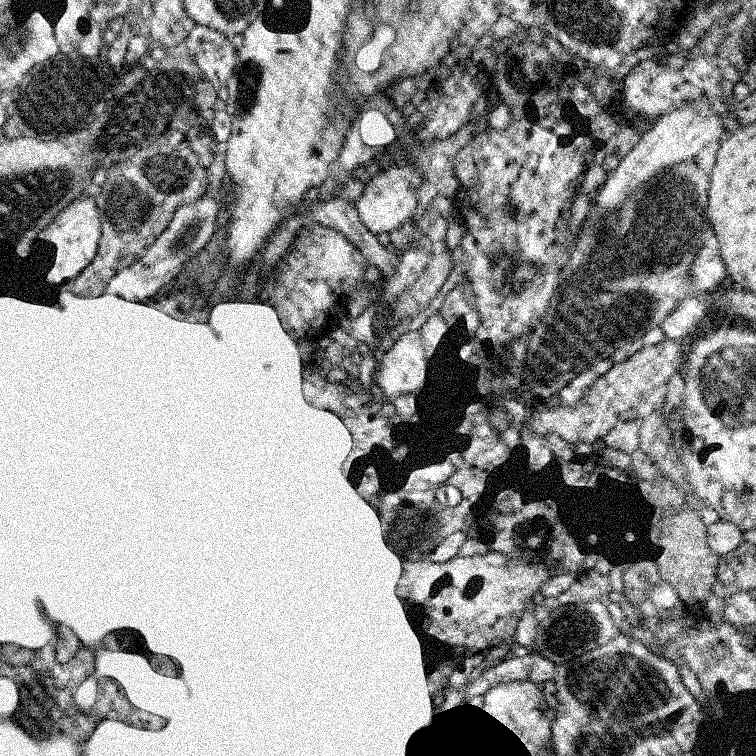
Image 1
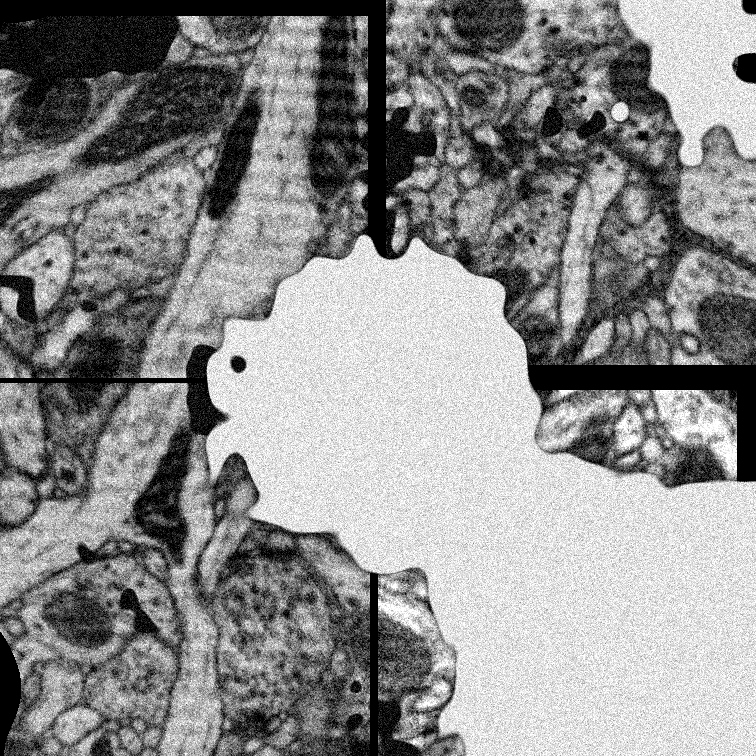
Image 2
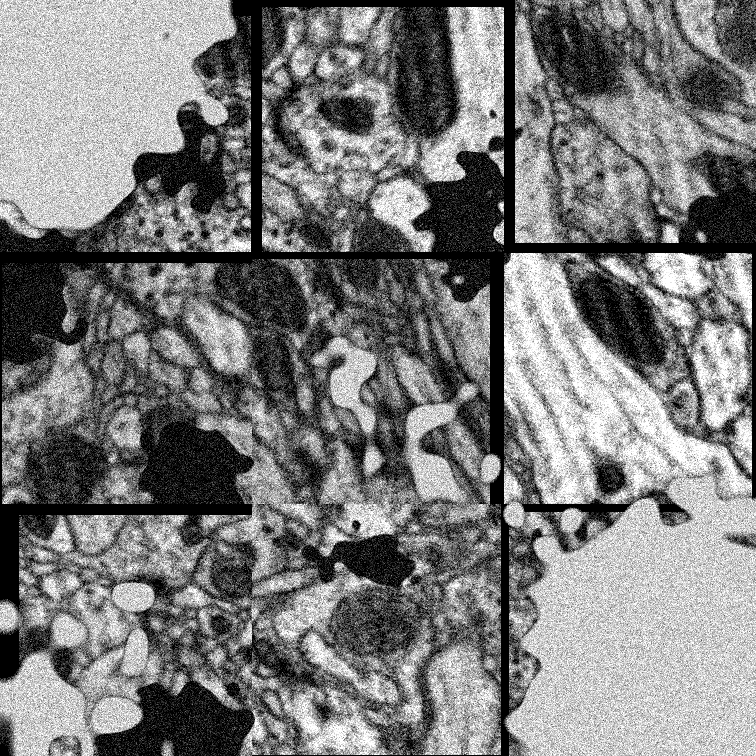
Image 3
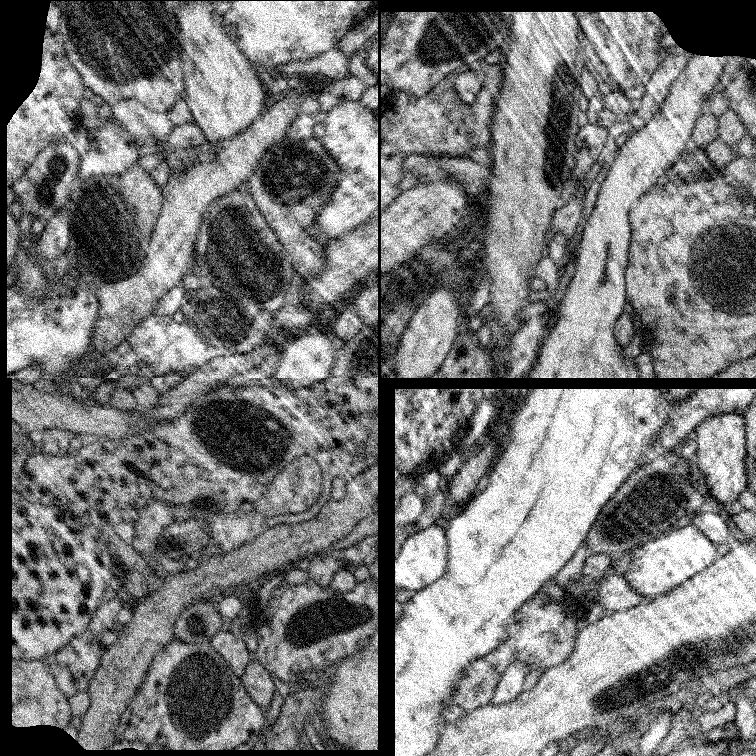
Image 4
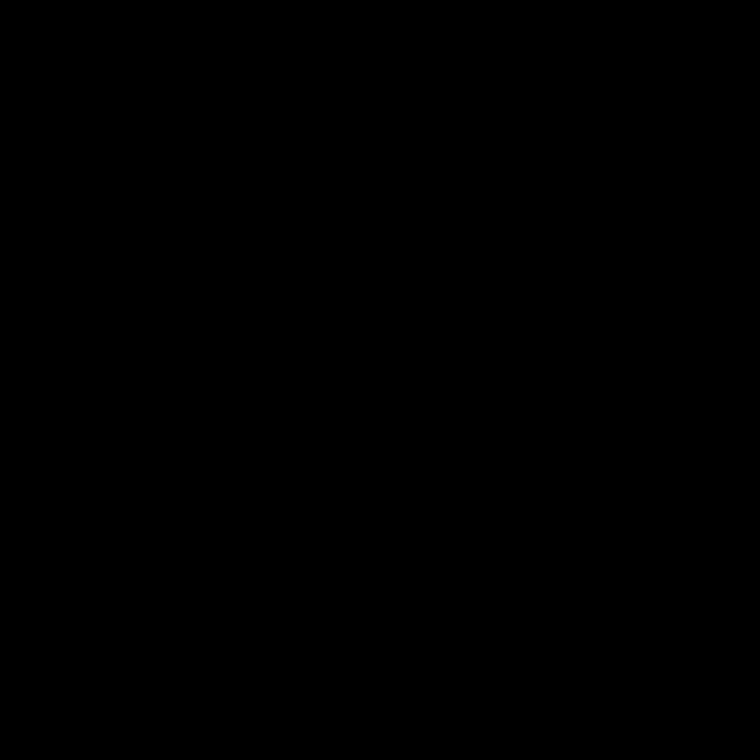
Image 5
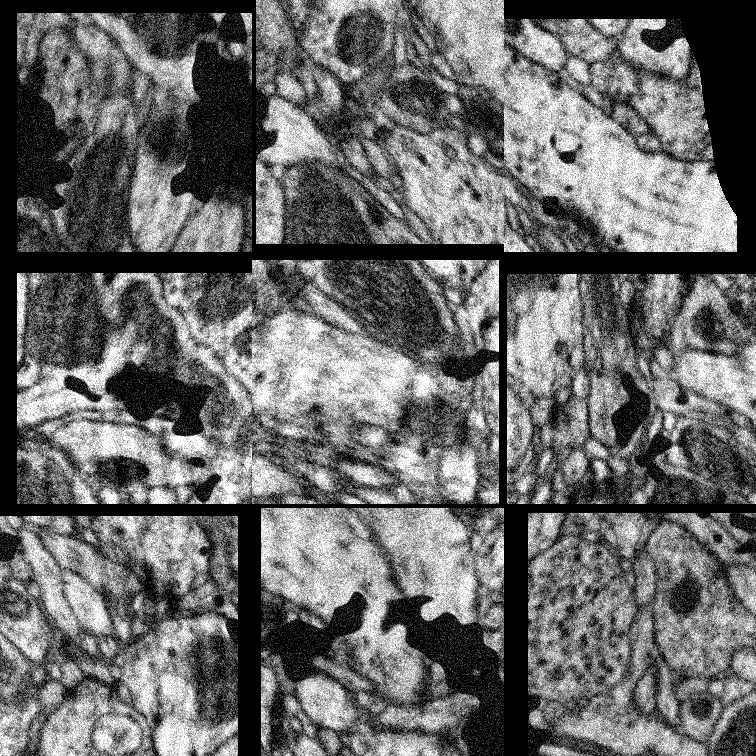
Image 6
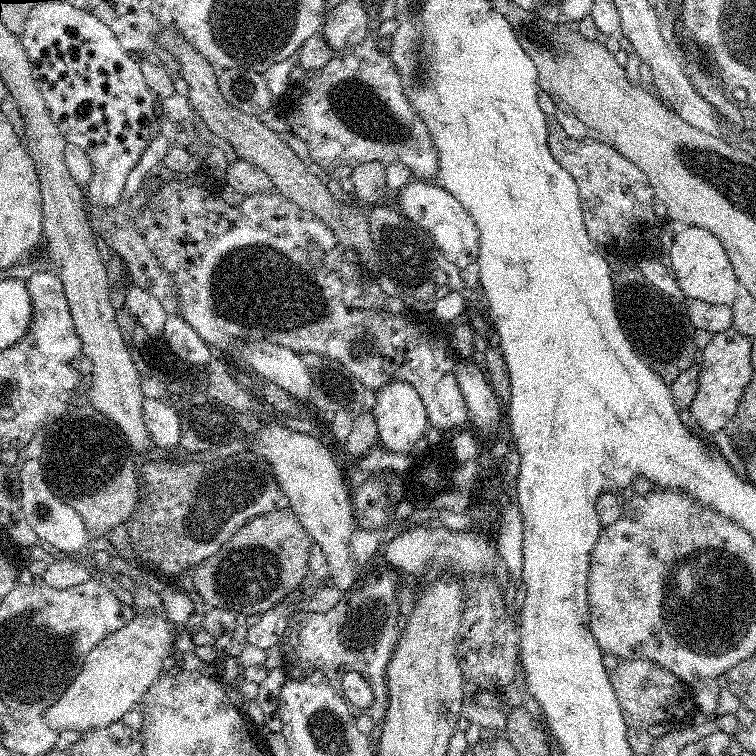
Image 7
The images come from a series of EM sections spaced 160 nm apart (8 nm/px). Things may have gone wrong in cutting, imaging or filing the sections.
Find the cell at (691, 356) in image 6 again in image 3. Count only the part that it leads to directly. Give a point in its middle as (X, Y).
(373, 615)

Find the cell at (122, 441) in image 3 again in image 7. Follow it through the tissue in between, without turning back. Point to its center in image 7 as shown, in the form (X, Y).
(162, 422)

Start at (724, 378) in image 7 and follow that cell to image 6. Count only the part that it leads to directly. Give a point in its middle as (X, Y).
(207, 244)

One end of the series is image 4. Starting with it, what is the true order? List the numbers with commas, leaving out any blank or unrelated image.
4, 7, 3, 2, 1, 6

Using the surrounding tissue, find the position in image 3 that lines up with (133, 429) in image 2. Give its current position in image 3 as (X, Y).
(595, 383)

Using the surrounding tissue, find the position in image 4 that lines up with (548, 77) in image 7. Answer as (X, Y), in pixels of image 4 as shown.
(459, 741)

